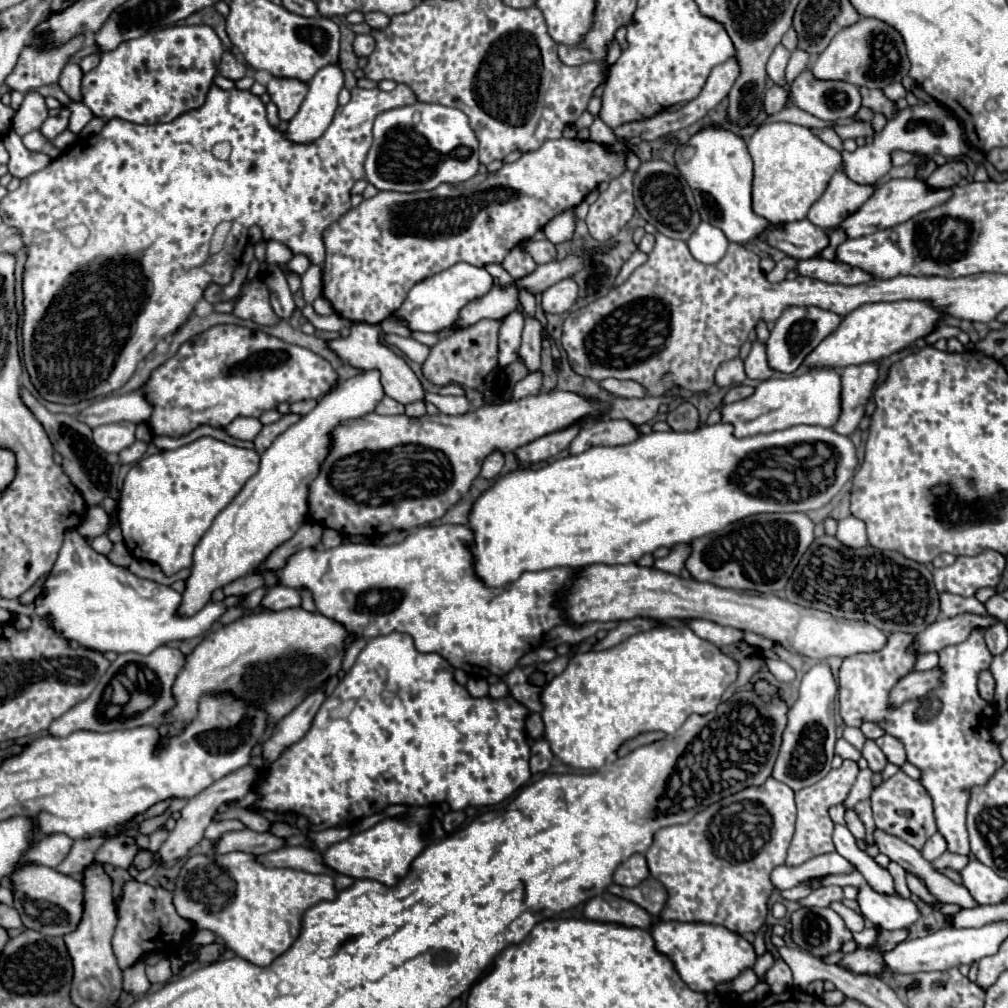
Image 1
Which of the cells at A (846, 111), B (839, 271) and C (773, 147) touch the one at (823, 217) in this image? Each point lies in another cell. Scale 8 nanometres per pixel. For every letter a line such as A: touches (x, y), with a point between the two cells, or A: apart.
A: apart
B: apart
C: touches (821, 194)

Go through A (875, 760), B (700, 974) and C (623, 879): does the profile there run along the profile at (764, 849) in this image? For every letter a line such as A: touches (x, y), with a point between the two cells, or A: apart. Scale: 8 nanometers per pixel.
A: apart
B: touches (705, 923)
C: touches (647, 865)

